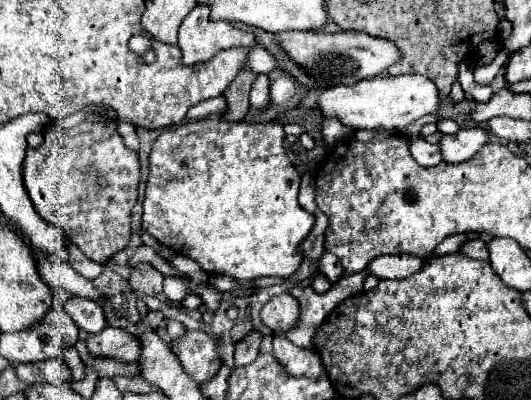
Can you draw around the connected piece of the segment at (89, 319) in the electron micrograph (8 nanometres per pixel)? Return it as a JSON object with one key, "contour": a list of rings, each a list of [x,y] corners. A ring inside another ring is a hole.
{"contour":[[[71,297],[65,303],[67,313],[73,317],[73,321],[85,329],[87,333],[99,333],[105,327],[105,315],[101,307],[91,301],[91,299],[81,299],[81,297]]]}

